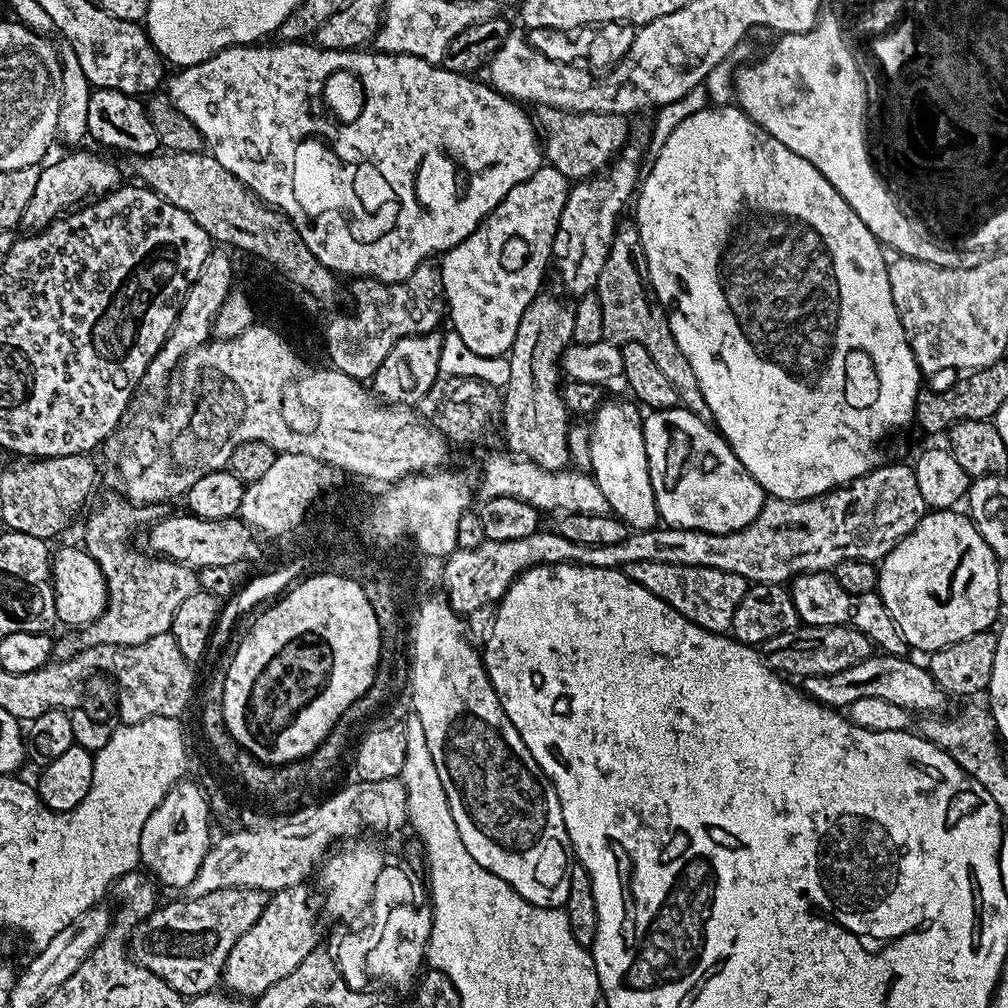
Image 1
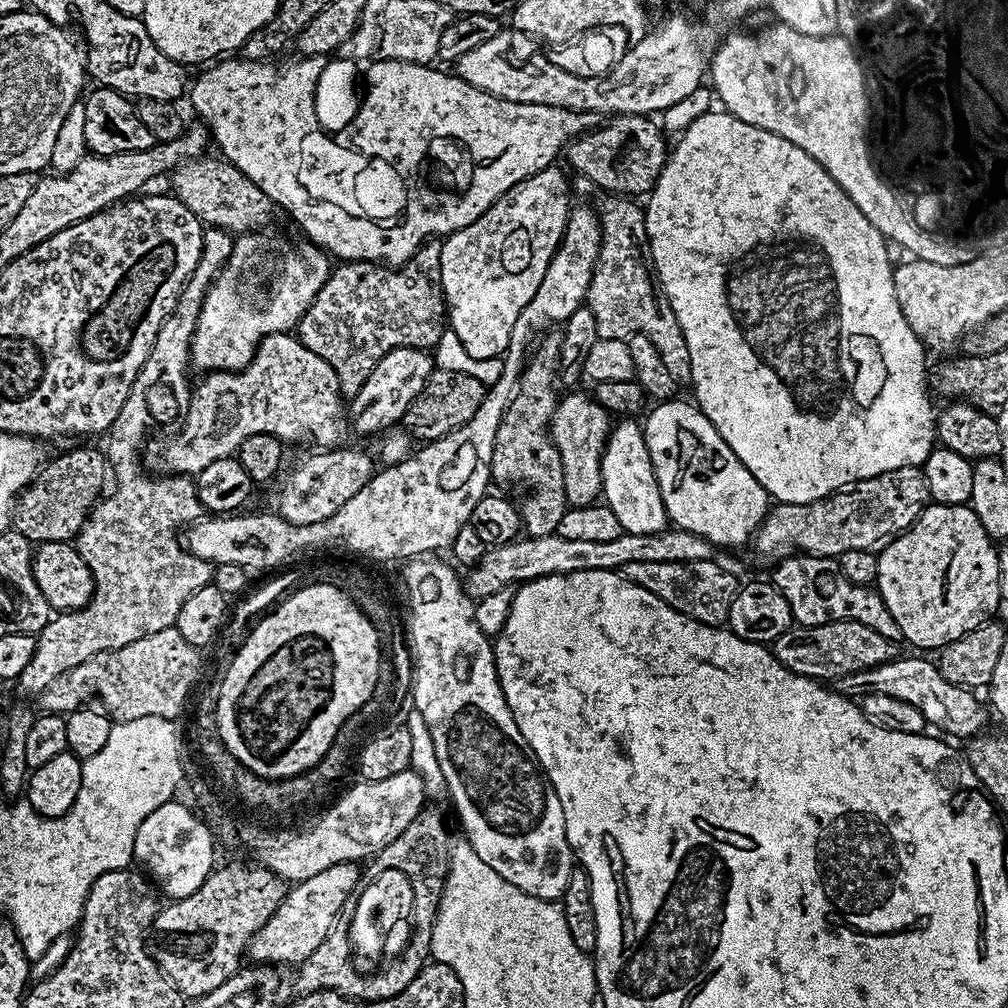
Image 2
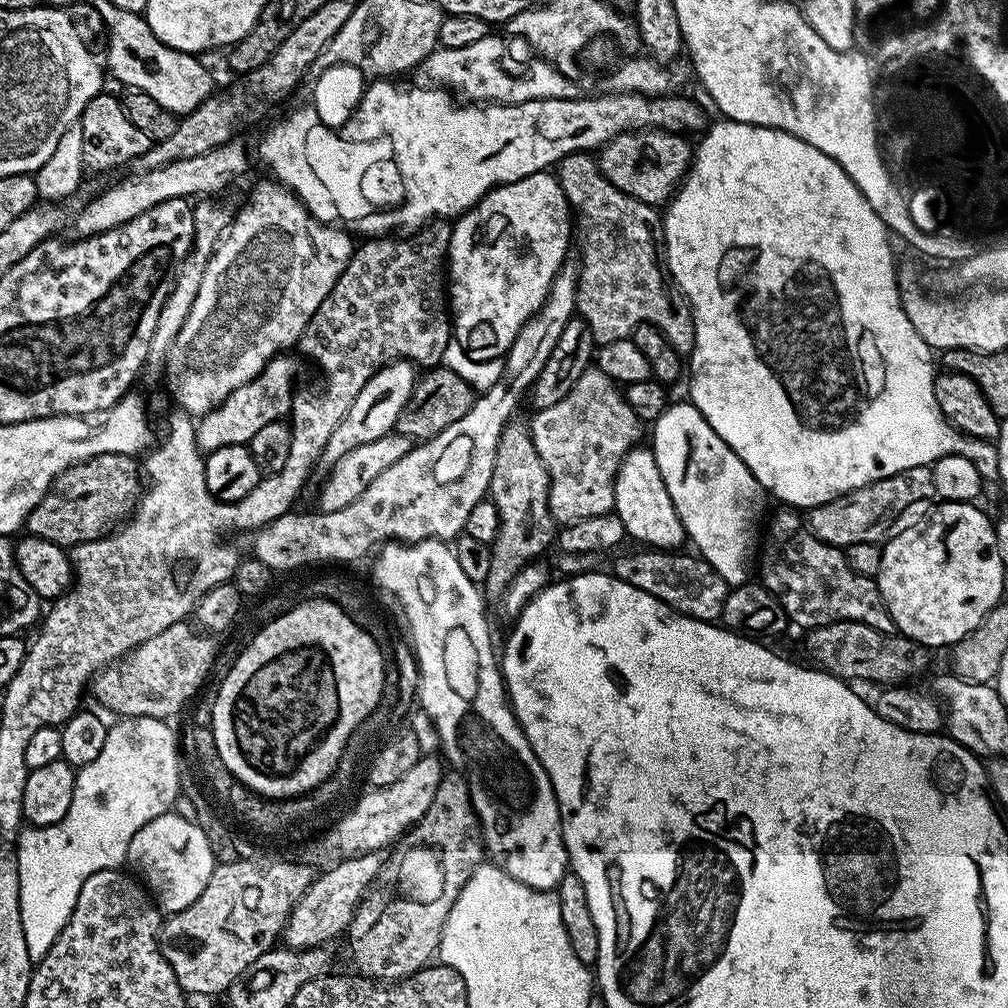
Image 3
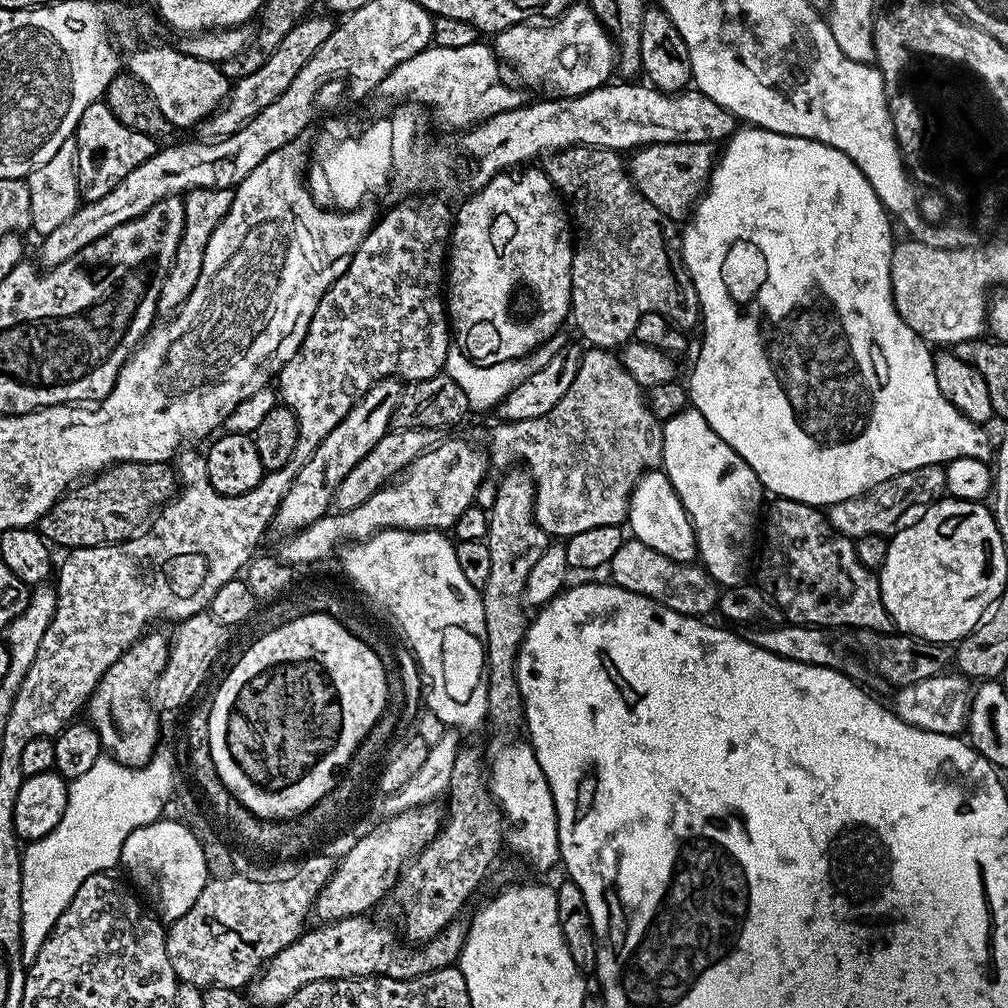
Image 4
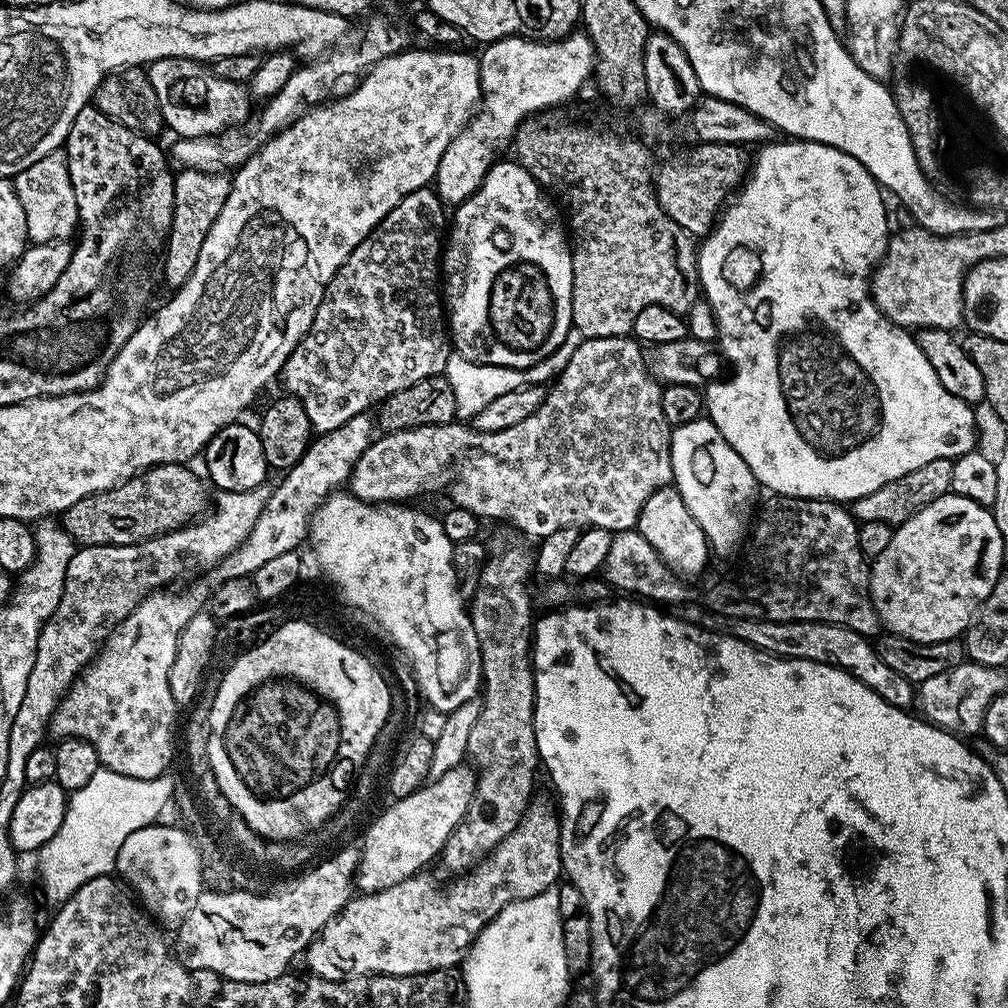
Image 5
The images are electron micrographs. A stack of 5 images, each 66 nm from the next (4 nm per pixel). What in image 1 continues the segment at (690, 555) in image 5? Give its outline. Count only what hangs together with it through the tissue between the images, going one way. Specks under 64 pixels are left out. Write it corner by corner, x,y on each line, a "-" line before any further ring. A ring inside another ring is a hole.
609,399
596,409
590,424
590,475
596,480
598,489
602,490
609,502
611,515
628,525
629,529
645,532
661,523
662,508
654,498
654,486
650,486
642,412
631,399
628,399
629,401
611,400

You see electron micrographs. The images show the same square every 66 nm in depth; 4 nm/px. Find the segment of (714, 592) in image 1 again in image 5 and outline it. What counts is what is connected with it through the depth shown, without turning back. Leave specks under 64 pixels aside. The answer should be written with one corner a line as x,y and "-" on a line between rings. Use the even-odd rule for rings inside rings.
639,530
631,532
617,532
610,544
610,554
606,554
606,562
602,569
602,576
613,589
621,588
621,593
635,594
640,598
647,598
652,602
659,602
664,606
680,604
688,596
685,577
673,570
667,562
642,538

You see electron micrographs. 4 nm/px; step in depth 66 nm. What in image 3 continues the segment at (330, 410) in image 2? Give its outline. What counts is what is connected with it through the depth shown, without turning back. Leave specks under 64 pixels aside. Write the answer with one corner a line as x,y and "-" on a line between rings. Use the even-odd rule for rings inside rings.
277,355
246,386
240,386
212,409
205,416
199,417
196,424
196,447
207,454
222,446
235,444
247,445
249,440
262,430
262,426
270,426
270,422
284,420
290,413
294,386
292,386
292,364
287,355

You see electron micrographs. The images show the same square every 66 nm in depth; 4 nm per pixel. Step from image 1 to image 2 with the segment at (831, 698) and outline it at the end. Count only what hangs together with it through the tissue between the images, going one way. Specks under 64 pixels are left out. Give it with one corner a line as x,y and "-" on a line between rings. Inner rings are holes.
912,654
916,656
904,656
901,655
895,660
880,664
876,668
871,668
865,672
856,672
853,676
841,676
835,681
834,687
837,692
842,693
843,696
852,698
859,694
867,694
870,692
876,692
880,696
889,696
890,698
899,698
902,702
910,702
910,706
914,706
917,710
923,714
925,721
929,725
932,724
936,728
941,728
944,733
949,737
952,736
964,736
963,738
971,738
973,736
981,735
985,731
984,723
988,720
989,709
983,708
980,705
980,700
975,691
971,688
959,688
954,686
950,682
946,682
946,678
942,678
939,667
935,663
932,664
928,660
923,660
923,655

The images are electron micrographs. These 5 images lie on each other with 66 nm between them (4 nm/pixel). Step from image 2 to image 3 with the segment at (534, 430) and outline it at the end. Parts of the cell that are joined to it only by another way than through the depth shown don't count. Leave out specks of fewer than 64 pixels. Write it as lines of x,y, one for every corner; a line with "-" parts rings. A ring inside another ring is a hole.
520,418
509,420
502,430
488,490
492,505
498,510
500,525
496,541
492,543
490,574
482,588
489,597
499,598
510,586
514,574
541,557
538,555
551,544
553,547
558,536
558,525
548,505
548,471
536,453
531,427

